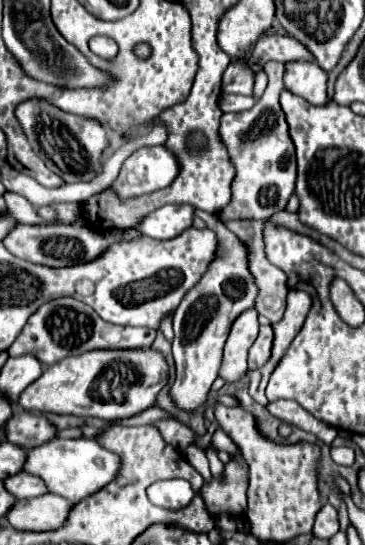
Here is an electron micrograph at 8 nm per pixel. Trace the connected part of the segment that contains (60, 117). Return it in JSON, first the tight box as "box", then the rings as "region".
{"box":[16,98,110,182],"region":[[[28,98],[16,106],[16,118],[28,138],[32,150],[44,160],[44,164],[58,174],[64,182],[92,180],[100,170],[100,154],[110,144],[104,126],[88,116],[68,114],[50,102],[40,98]]]}

